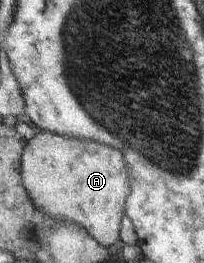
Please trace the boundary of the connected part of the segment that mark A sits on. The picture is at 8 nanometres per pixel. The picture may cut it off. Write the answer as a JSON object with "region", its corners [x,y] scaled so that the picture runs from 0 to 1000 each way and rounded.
{"region":[[[186,490],[108,586],[108,688],[172,783],[270,833],[387,848],[500,939],[574,916],[583,833],[637,741],[637,669],[593,582],[426,529],[299,521]]]}

